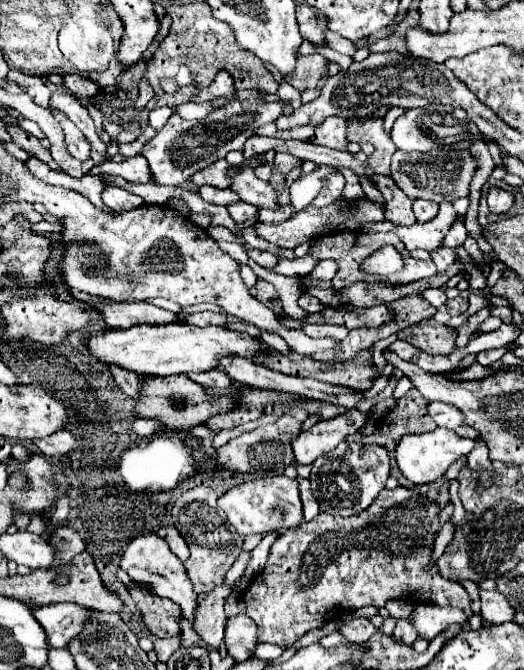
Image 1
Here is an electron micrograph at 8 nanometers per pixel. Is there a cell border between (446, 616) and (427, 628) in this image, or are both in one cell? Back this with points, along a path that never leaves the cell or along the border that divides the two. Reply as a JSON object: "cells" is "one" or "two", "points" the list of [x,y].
{"cells":"one","points":[[437,621]]}

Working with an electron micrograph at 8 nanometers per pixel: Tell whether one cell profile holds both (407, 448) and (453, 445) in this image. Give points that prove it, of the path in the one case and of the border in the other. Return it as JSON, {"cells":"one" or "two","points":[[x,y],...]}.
{"cells":"one","points":[[415,454]]}

